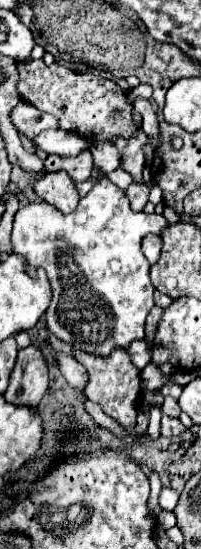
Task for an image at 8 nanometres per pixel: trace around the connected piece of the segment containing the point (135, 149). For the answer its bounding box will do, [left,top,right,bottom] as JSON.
[120,110,146,182]

